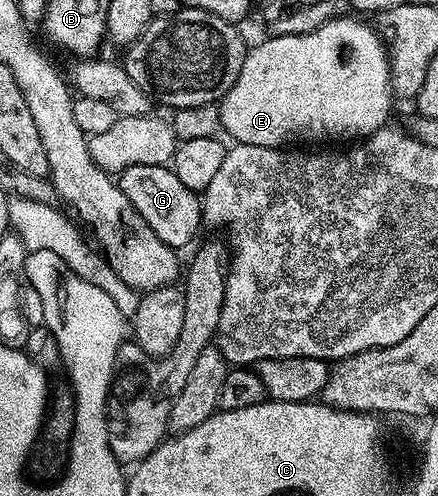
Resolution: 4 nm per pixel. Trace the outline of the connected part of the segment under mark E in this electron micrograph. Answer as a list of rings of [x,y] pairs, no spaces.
[[[335,16],[324,23],[316,32],[308,32],[304,36],[280,36],[279,38],[267,37],[267,42],[262,42],[258,47],[247,53],[244,64],[240,68],[240,76],[236,84],[223,98],[220,99],[221,129],[234,137],[233,141],[238,144],[256,144],[259,146],[285,147],[293,138],[303,138],[306,142],[322,142],[325,138],[331,138],[338,142],[341,138],[354,138],[350,140],[365,140],[377,130],[387,125],[386,117],[390,114],[390,102],[392,103],[392,91],[390,88],[390,60],[387,47],[380,37],[379,31],[373,25],[361,22],[358,18],[341,18]]]

